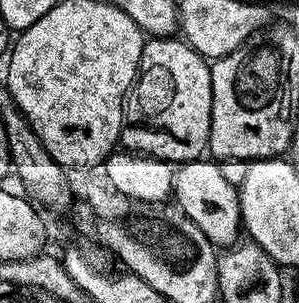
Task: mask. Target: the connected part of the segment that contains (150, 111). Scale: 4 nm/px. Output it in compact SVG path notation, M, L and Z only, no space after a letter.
M149 38L146 39L141 51L141 65L137 67L137 78L133 82L129 94L125 98L125 117L121 120L121 138L119 141L122 149L136 152L142 156L153 156L157 160L168 160L174 165L183 164L186 160L196 160L206 155L209 147L209 131L211 130L211 64L204 56L186 44L181 38Z

